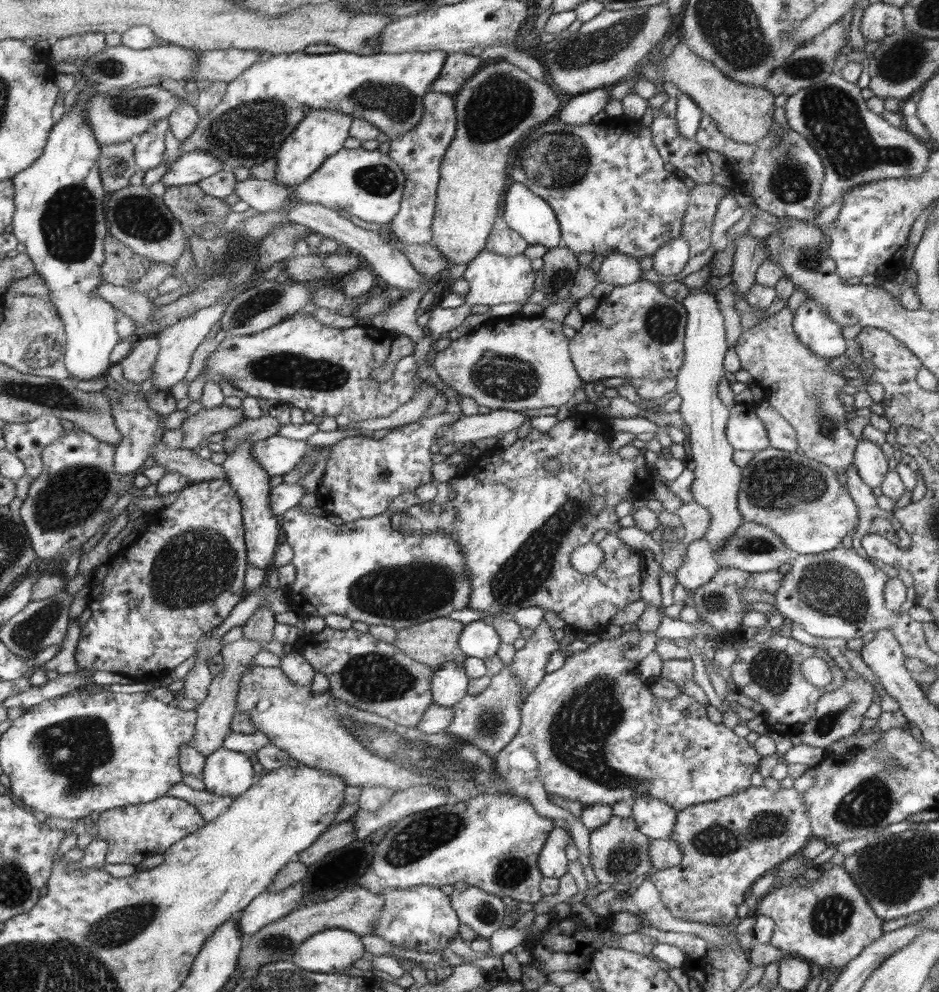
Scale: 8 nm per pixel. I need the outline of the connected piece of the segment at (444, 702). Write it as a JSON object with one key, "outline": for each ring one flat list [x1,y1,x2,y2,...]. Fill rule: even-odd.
{"outline":[[446,663,440,671,435,672,432,681,433,702,436,705,451,708,468,695,470,678,464,666,458,663]]}

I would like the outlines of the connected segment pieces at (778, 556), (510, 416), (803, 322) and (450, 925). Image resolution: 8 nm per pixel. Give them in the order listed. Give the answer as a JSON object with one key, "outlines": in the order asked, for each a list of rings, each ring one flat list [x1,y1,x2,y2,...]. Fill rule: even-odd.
{"outlines":[[[744,521,737,532,733,532,722,546,713,551,722,567,737,568,747,573,766,573,777,570,782,564,790,563,796,553,771,530,761,524]],[[498,409,488,411,488,414,463,416,452,425,440,428,435,437,446,442,474,443,476,440,492,438,497,434,518,431,529,416,513,410]],[[804,298,803,303,793,313,793,329,802,344,823,358,842,356,848,346,848,342,842,337,842,327,827,317,825,306,808,298]],[[414,886,406,890,389,888,379,895,384,898,385,906,377,920,374,935,379,935,393,946,416,952,431,952,446,949,452,938,458,936,458,926,461,923,459,916,450,904,449,896,440,887]]]}

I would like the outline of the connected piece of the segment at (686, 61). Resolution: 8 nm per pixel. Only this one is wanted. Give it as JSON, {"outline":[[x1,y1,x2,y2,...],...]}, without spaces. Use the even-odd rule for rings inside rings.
{"outline":[[682,41,680,44,677,44,673,51,668,56,663,56,661,54,661,48,658,48,660,51,656,51,654,54,654,57,652,57,647,62,644,62,643,65,640,66,640,75,643,76,643,78,650,79,654,82,662,82,662,81,669,81,672,82,672,84,676,84,678,87,678,90,684,94,687,94,688,96,691,96,694,99,694,102,698,104,698,106,703,110,704,113,706,113,708,116,712,117,712,120,717,124,718,131,722,133,722,135,728,137,728,139,732,141,736,141,740,144,754,144,758,139,762,139,762,137,766,137,768,135,768,131,770,131,771,126,775,123,774,121,774,109,775,109,775,96,766,88,760,87,760,86,748,86,747,84,740,84,739,82,736,82,735,80,731,80,731,78,728,78,725,74,722,74,715,66,712,66,710,62,707,60,703,60,703,58,700,58,697,54,694,54,688,46,686,46]]}

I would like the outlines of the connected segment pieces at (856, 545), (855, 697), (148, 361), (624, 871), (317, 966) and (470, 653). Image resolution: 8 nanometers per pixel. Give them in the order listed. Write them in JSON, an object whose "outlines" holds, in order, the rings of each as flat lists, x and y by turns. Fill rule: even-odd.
{"outlines":[[[854,465,849,466,846,472,847,475,847,489,849,495,853,498,853,501,857,504,858,507,858,520,856,528,852,532,852,544,854,550,867,561,870,561,872,564,876,565,880,570,883,570,889,578,894,578,898,576,898,569,890,566,889,564,884,564,883,562,876,561,874,558,870,558,866,551,861,545,861,538,867,534,871,535,880,535,884,538,890,540,894,544,897,544,900,548,907,549,911,543,911,536,902,528,900,521,894,516,893,511,886,511,880,509,877,503,877,497,872,493,872,488,870,488,860,477,856,467]],[[859,674,856,675,856,680,846,678,840,689,823,695,818,700,815,715,806,724,803,724,800,731,791,734,791,741,794,746,806,744,812,748,822,748,829,751,834,742,852,736,852,734,857,735,857,732,861,730,864,714,875,701,877,695,875,687,870,682,866,682]],[[157,337,135,340,134,344,120,362,124,377,140,384,153,374,153,366,160,350]],[[612,815,604,826,589,831,589,862,596,878,602,884,631,883,637,876,647,874,652,868,648,849,651,838,638,830,634,817]],[[326,929,313,934,292,955,296,966,318,973,344,973,364,956,362,940,350,930]],[[487,619,478,620,464,626,458,637,458,646,468,657,484,660,497,655,500,638]]]}

